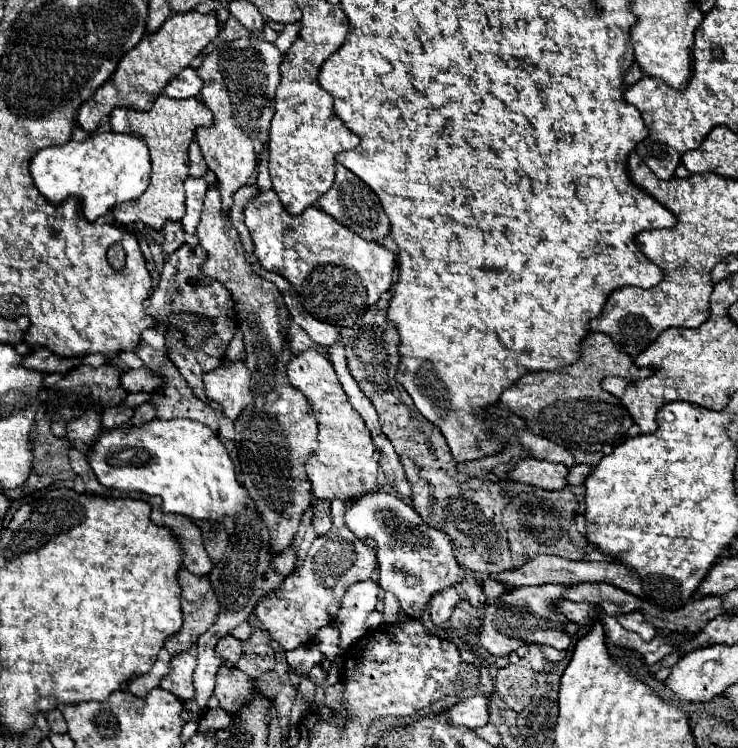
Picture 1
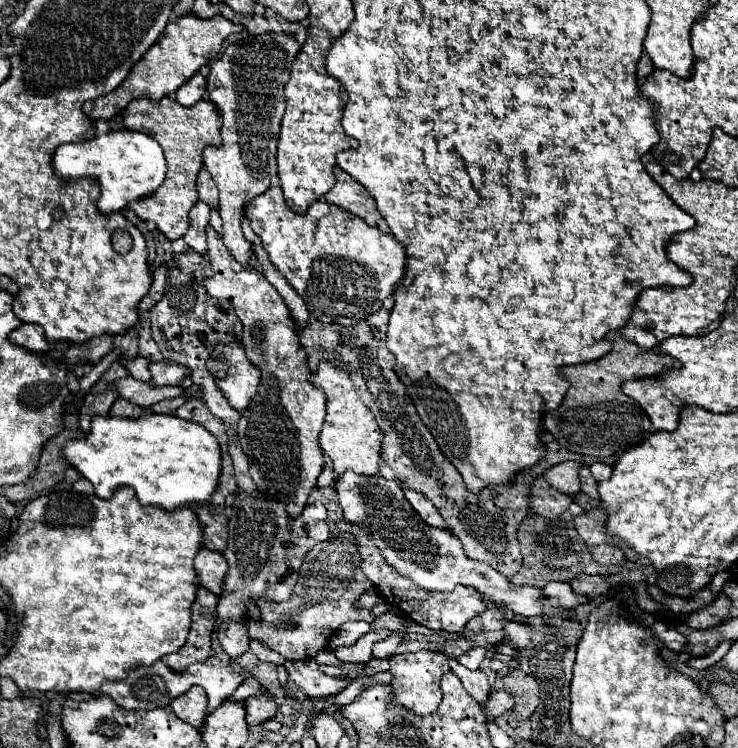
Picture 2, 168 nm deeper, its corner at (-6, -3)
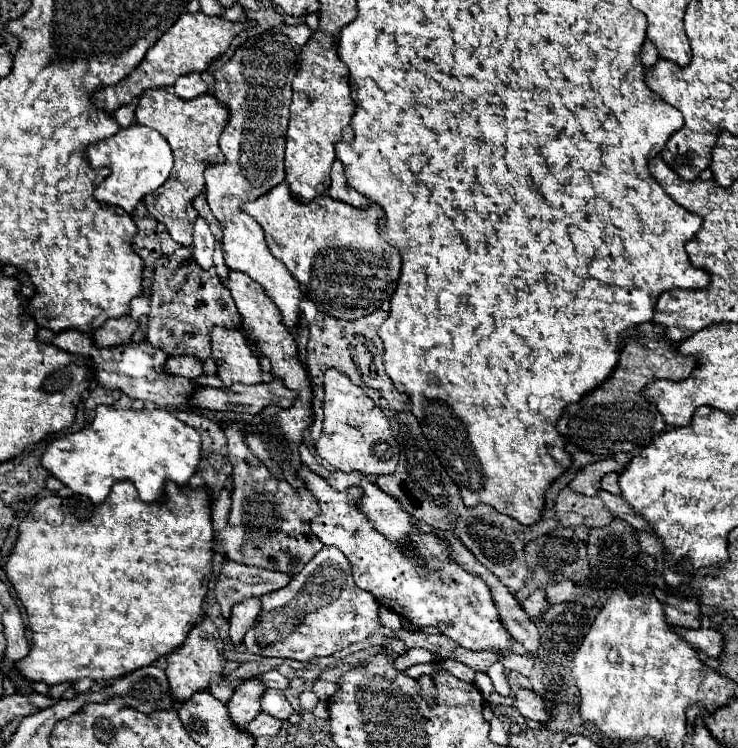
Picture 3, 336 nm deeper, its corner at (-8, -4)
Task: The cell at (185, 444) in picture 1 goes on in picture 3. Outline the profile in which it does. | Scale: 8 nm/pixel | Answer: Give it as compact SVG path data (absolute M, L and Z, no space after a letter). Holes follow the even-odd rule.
M98 405L94 421L78 433L58 437L44 453L42 465L50 471L50 475L60 479L74 493L86 495L94 503L102 503L116 481L132 481L144 503L164 503L166 483L172 481L178 487L186 487L190 477L198 471L200 459L202 459L202 439L198 431L176 419L172 413L164 409L132 411L132 409L114 409L114 407Z

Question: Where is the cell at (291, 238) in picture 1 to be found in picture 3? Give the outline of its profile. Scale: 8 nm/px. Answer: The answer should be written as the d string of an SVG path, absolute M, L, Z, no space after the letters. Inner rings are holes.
M280 183L260 199L246 203L242 211L262 225L270 251L288 267L292 277L308 291L314 283L314 305L318 311L334 315L336 319L354 321L380 309L384 301L390 301L400 275L400 255L378 233L378 223L384 213L376 203L370 203L368 209L356 209L328 195L320 195L310 203L298 203L292 199L288 185Z

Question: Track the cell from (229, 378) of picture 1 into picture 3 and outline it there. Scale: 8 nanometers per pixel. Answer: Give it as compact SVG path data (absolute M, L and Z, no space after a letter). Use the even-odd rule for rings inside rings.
M214 327L212 331L212 359L224 387L234 383L256 385L262 381L262 369L248 341L240 331Z

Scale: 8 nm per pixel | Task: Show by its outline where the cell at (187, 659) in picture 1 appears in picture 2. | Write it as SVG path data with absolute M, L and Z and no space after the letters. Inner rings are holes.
M192 686L186 694L176 698L176 702L172 702L172 710L180 720L188 722L198 732L202 732L204 720L208 716L208 700L206 700L204 688Z

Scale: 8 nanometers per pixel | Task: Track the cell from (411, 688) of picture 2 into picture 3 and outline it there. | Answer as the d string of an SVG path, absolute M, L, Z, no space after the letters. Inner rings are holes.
M422 675L422 677L418 677L416 681L418 681L420 695L426 699L426 703L430 703L430 707L434 707L434 703L436 703L436 697L434 697L434 693L436 693L436 685L434 685L432 675Z

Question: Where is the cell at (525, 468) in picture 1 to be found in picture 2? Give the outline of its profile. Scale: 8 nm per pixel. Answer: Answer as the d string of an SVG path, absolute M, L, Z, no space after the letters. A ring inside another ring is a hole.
M562 462L562 464L552 466L544 474L544 478L550 482L552 488L574 496L580 492L580 476L578 476L580 466L582 466L580 462Z

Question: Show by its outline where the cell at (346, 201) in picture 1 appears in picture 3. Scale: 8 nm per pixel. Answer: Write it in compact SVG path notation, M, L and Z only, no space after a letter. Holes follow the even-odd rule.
M336 159L334 165L332 165L332 185L328 189L328 195L334 197L336 201L344 201L352 207L358 207L358 209L366 209L370 203L364 195L360 195L356 189L352 189L346 181L346 175L344 175L344 167L342 163Z

